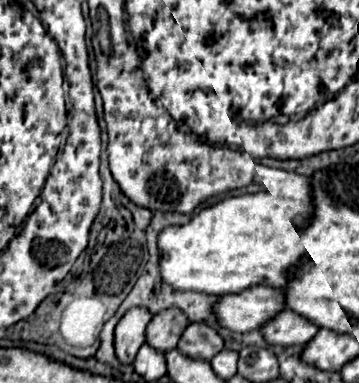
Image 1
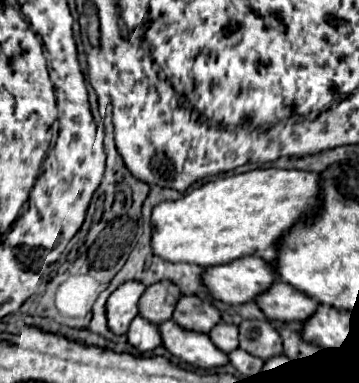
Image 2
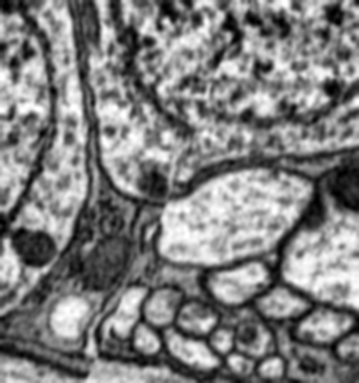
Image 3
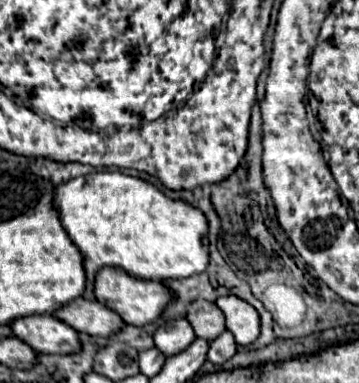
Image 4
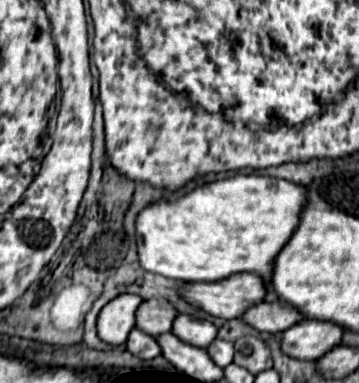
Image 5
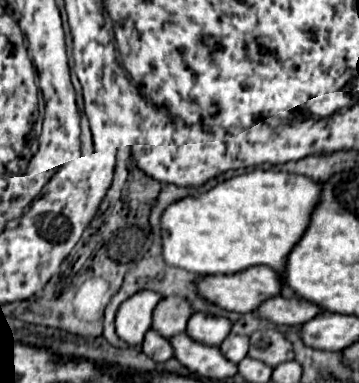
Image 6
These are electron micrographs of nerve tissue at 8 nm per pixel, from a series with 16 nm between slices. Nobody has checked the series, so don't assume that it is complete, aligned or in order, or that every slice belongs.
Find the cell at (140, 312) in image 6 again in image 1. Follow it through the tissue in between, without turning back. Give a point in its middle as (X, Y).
(130, 332)

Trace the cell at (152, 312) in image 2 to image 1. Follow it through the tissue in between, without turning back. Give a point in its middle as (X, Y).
(163, 332)

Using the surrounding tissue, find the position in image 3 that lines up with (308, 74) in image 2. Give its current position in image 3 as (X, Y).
(308, 74)

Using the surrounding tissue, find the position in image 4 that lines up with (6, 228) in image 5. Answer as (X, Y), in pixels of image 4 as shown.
(353, 228)

